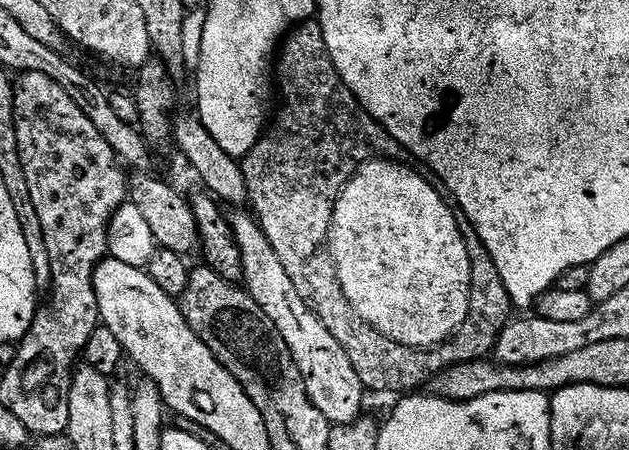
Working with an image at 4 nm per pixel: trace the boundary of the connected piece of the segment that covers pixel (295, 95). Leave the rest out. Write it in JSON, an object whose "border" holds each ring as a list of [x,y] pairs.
{"border":[[[310,19],[296,26],[295,32],[280,46],[279,60],[275,65],[276,72],[281,72],[281,97],[285,106],[277,117],[277,129],[266,128],[256,147],[241,161],[241,170],[245,176],[245,186],[249,192],[248,202],[262,231],[276,249],[280,262],[286,268],[295,291],[304,301],[327,331],[338,340],[343,347],[351,365],[361,376],[366,390],[377,393],[397,393],[396,395],[413,395],[424,390],[433,378],[445,372],[446,368],[459,366],[468,361],[486,360],[496,350],[499,335],[509,325],[515,313],[511,295],[507,295],[507,287],[503,287],[503,279],[499,275],[499,267],[495,267],[495,259],[487,251],[483,239],[470,232],[466,236],[467,255],[471,259],[471,303],[469,318],[453,338],[449,338],[442,346],[431,349],[411,349],[387,339],[351,306],[342,291],[337,272],[333,268],[333,257],[327,249],[317,251],[317,247],[326,246],[329,239],[329,226],[333,223],[335,200],[333,193],[341,189],[341,181],[352,173],[355,157],[362,151],[370,153],[374,158],[397,159],[403,150],[391,134],[369,114],[357,101],[356,95],[343,83],[338,75],[335,63],[327,51],[327,43],[321,34],[321,22]]]}

